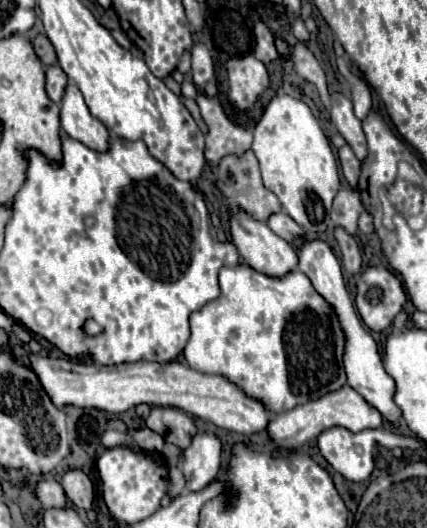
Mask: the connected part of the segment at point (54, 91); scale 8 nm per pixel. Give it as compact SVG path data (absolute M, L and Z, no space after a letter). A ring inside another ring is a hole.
M53 64L45 70L47 74L47 94L53 102L61 102L63 98L63 92L65 92L65 86L67 86L67 74L61 70L61 66Z

